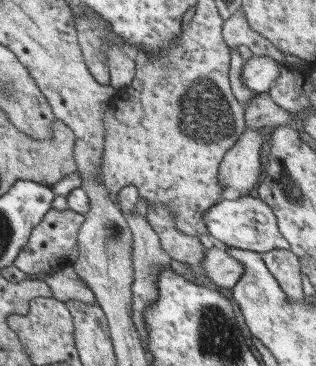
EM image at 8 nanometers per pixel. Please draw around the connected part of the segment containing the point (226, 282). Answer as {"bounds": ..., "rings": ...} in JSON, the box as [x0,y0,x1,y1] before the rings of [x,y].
{"bounds":[200,246,243,291],"rings":[[[214,246],[206,249],[200,262],[201,278],[228,291],[234,288],[243,272],[243,267],[226,253],[226,248],[220,250]]]}

